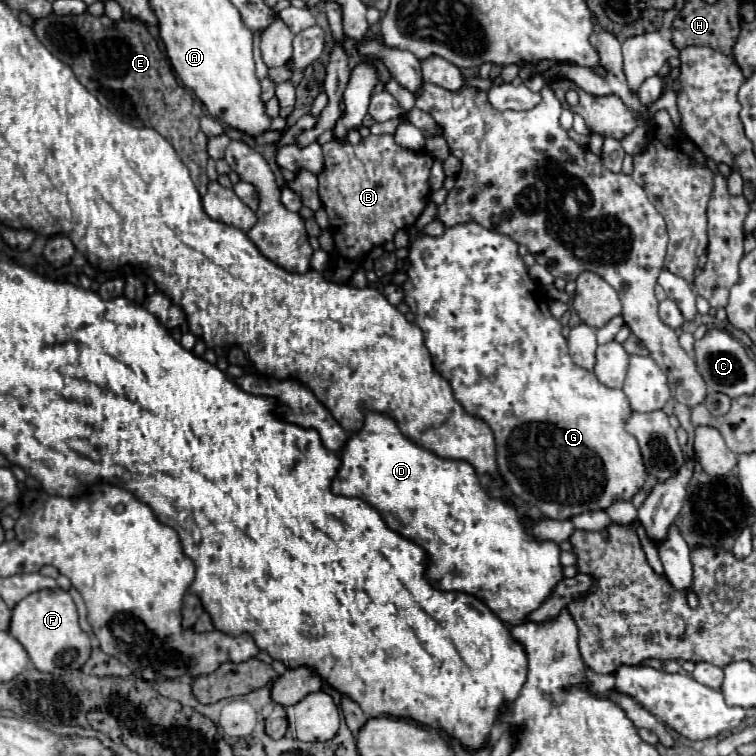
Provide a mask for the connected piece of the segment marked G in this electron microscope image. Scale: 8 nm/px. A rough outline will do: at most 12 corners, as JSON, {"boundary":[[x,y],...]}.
{"boundary":[[517,242],[409,246],[433,368],[551,520],[649,474]]}

